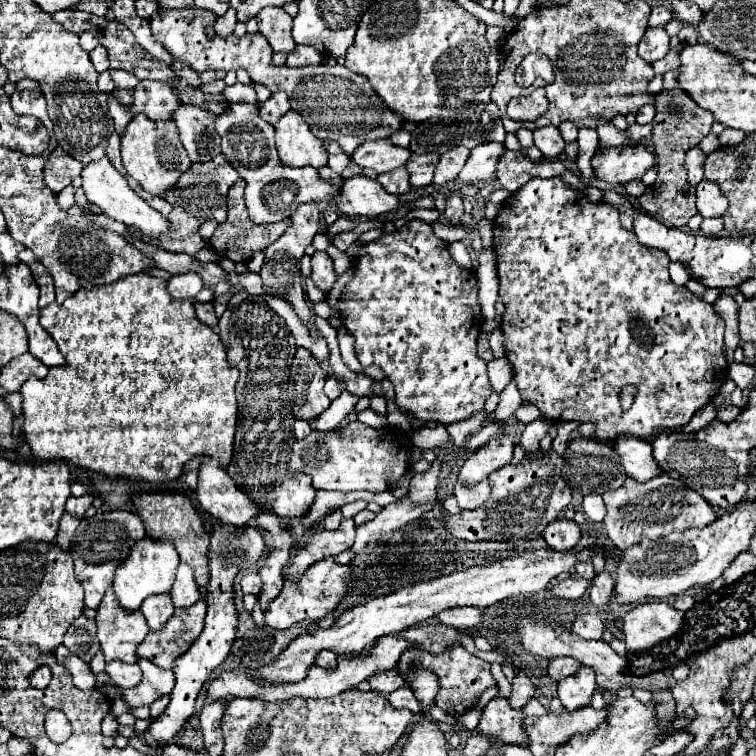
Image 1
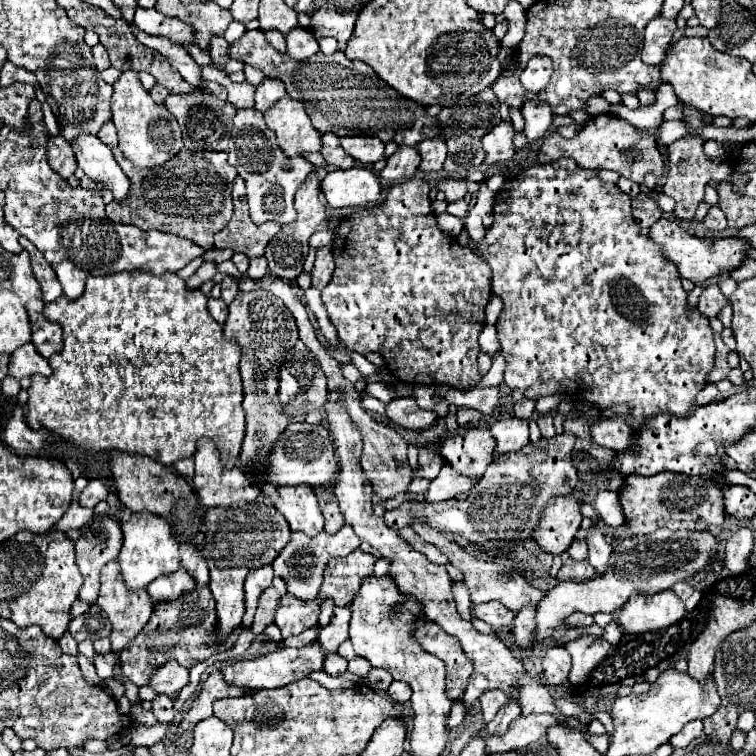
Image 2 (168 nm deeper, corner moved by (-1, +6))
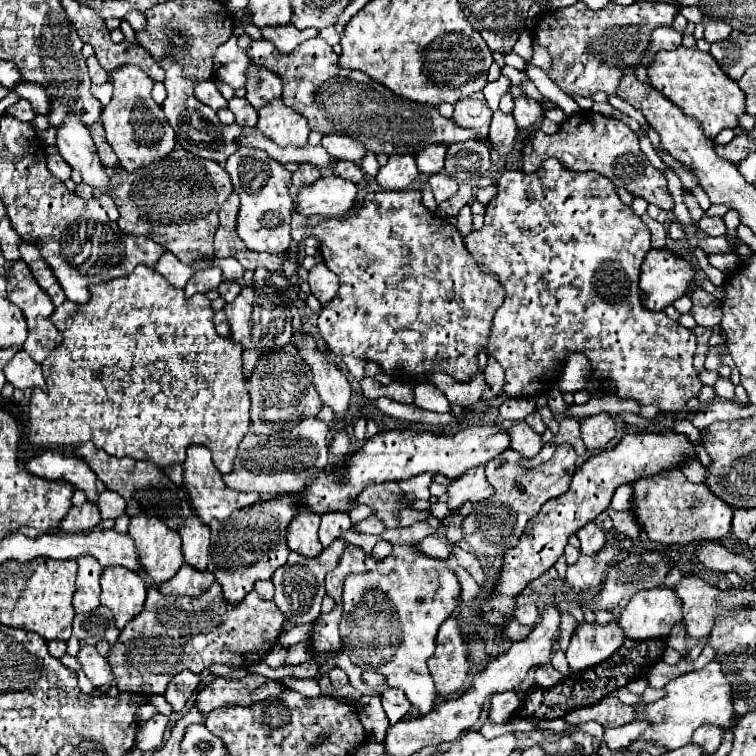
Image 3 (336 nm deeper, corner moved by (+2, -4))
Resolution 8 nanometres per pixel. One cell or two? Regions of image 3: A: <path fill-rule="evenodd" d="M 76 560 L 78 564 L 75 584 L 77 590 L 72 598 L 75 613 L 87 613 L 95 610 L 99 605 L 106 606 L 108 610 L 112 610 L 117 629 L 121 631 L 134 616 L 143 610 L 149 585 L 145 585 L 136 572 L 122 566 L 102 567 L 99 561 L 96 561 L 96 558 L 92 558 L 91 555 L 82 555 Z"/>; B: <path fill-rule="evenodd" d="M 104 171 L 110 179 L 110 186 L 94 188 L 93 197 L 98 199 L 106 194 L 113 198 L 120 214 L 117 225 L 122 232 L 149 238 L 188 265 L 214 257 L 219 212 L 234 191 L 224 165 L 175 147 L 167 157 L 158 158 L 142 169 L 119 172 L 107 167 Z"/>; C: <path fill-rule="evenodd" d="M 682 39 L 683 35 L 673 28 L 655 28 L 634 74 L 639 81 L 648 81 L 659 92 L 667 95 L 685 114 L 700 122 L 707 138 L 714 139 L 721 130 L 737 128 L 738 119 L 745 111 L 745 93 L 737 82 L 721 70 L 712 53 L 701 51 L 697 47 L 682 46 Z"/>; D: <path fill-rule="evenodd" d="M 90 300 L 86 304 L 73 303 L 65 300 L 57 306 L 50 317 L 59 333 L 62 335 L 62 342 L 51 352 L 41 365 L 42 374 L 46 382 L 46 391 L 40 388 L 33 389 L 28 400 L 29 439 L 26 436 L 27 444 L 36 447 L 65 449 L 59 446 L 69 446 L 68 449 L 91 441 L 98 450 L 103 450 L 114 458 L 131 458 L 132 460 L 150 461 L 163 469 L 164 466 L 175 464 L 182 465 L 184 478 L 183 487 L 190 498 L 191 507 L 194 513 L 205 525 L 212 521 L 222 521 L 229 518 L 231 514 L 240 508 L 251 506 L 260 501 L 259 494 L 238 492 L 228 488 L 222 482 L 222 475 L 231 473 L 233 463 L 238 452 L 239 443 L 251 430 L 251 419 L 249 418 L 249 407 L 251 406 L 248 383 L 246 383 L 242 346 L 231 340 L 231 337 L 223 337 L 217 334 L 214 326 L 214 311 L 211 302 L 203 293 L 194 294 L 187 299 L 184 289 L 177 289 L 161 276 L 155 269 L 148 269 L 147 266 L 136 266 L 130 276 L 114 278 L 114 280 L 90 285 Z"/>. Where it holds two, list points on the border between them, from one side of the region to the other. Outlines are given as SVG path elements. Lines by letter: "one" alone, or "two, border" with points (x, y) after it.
A: two, border (104, 567), (99, 579), (101, 589), (100, 604)
B: one
C: two, border (681, 46), (679, 45), (670, 50), (660, 50), (654, 55), (646, 71), (648, 80)
D: two, border (182, 465), (185, 451), (192, 444), (202, 444), (210, 452), (211, 461), (221, 475)

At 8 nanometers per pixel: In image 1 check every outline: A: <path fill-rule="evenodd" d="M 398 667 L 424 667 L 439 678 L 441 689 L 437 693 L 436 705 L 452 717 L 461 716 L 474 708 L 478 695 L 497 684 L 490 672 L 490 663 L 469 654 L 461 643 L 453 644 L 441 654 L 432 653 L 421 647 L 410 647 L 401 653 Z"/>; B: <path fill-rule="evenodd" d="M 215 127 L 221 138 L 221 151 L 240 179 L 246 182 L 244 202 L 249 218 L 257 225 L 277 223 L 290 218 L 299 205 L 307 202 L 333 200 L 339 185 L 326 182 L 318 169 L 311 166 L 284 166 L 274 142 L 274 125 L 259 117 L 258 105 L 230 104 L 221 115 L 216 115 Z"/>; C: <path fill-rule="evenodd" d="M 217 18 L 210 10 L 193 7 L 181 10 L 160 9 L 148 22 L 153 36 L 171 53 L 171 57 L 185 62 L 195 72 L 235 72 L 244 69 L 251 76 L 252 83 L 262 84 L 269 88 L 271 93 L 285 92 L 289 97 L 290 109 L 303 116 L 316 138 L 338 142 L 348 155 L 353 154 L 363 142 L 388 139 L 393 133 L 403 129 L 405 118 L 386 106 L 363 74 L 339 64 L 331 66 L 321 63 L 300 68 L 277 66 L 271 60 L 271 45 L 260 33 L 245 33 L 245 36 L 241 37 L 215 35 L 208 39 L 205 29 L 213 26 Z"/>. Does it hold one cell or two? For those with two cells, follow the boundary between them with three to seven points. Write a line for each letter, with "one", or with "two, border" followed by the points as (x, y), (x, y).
A: one
B: one
C: one

